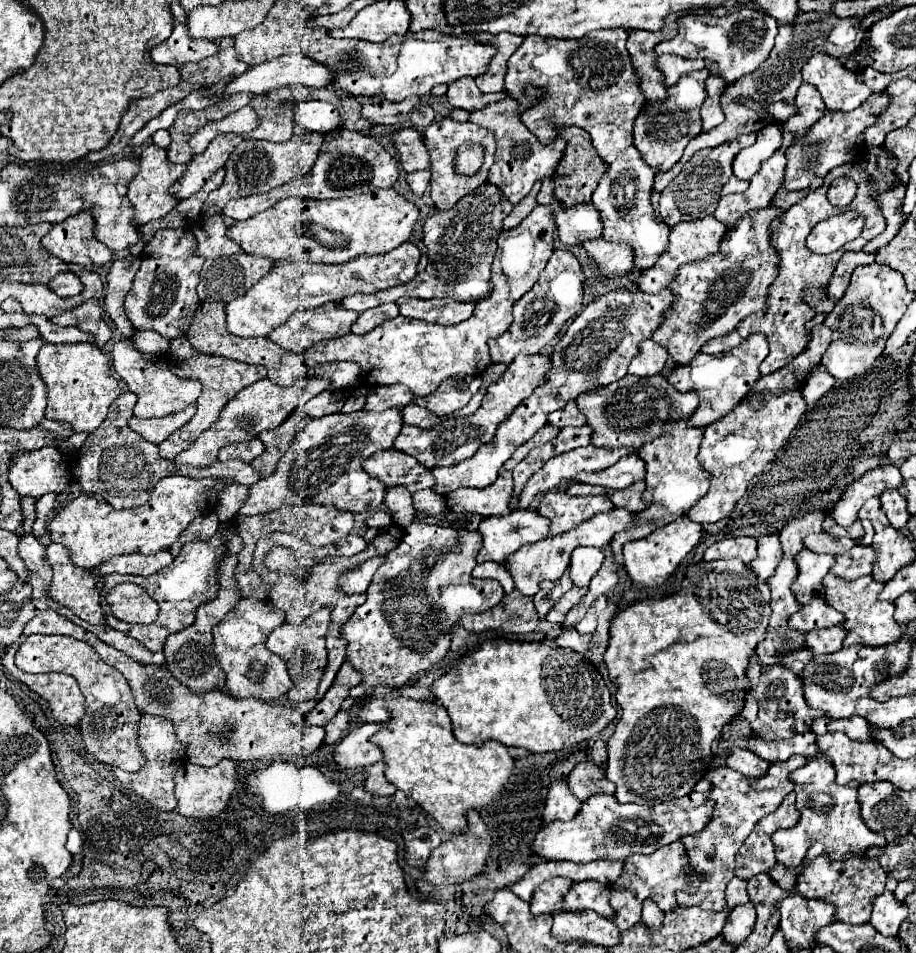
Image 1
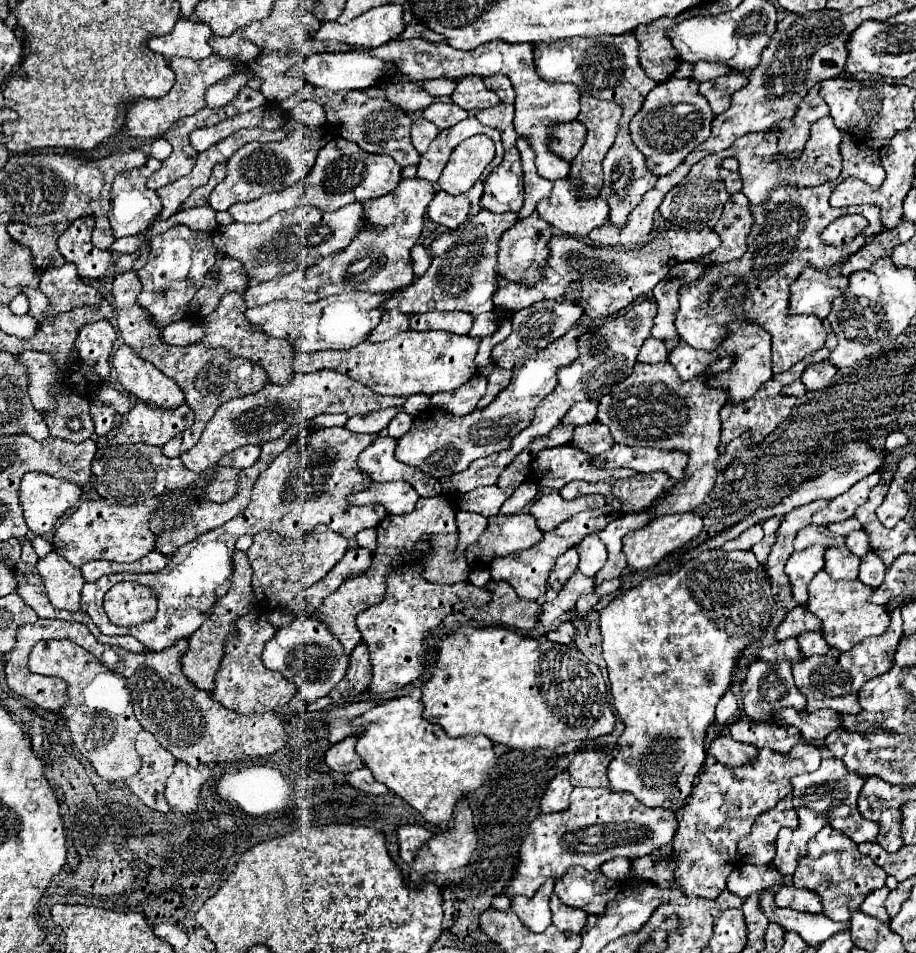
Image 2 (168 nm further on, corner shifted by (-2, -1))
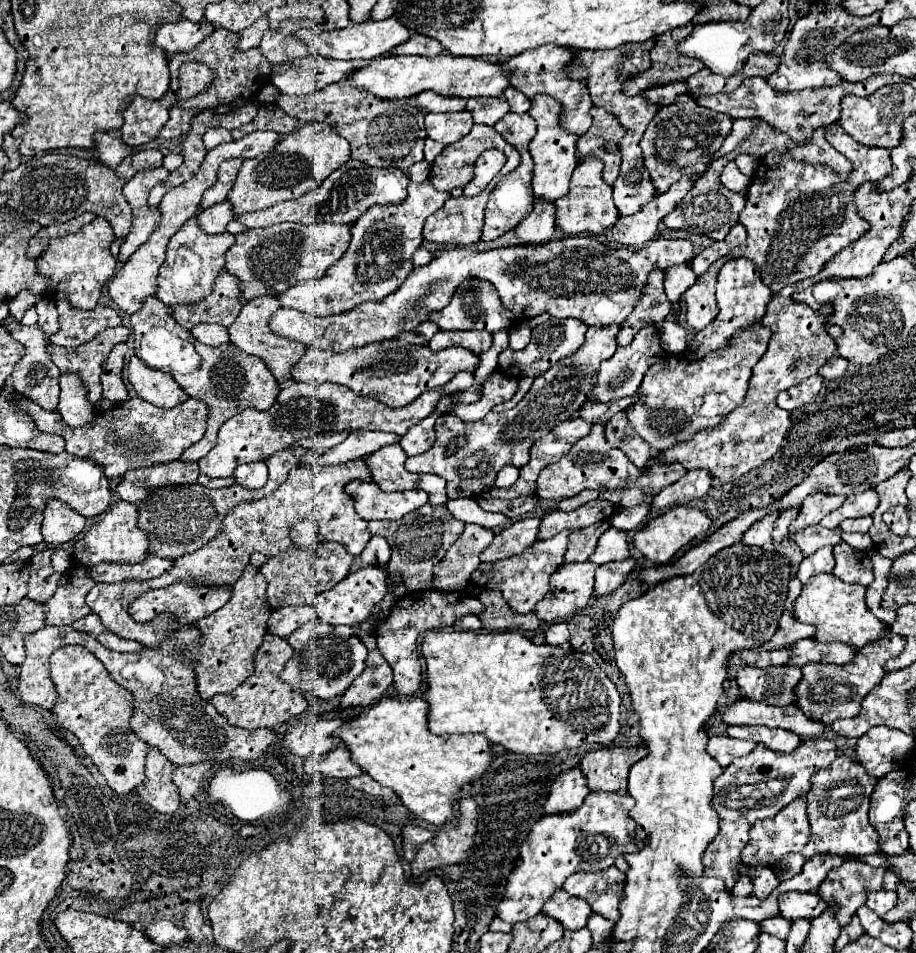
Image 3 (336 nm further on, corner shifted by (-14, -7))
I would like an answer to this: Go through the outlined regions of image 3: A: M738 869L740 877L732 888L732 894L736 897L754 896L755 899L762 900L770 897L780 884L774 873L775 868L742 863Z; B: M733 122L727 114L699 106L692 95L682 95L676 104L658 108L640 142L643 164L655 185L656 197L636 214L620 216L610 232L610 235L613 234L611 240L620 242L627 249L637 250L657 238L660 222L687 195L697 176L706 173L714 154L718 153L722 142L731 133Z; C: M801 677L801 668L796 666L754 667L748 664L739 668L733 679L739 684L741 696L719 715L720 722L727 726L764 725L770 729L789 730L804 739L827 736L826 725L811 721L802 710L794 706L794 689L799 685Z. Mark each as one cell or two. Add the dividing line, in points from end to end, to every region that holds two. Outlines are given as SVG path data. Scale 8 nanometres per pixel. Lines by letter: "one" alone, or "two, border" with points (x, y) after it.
A: two, border (740, 876), (747, 876), (751, 880), (752, 895)
B: two, border (696, 176), (689, 176), (679, 180), (665, 192), (656, 196)
C: two, border (741, 696), (764, 701), (772, 705), (793, 704)

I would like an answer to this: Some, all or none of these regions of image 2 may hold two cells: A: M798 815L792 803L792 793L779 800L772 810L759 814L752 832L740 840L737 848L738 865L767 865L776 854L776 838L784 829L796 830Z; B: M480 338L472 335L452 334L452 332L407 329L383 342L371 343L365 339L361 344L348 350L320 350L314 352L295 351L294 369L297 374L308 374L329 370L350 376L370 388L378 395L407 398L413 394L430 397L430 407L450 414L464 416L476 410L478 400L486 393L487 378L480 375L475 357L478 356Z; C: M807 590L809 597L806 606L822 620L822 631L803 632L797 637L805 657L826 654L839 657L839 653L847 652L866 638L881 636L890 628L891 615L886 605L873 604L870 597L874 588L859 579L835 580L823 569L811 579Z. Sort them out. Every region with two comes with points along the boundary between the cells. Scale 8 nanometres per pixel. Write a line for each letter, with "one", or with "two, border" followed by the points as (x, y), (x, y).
A: one
B: two, border (478, 374), (455, 389), (439, 391), (429, 396)
C: two, border (821, 632), (822, 637), (840, 652)

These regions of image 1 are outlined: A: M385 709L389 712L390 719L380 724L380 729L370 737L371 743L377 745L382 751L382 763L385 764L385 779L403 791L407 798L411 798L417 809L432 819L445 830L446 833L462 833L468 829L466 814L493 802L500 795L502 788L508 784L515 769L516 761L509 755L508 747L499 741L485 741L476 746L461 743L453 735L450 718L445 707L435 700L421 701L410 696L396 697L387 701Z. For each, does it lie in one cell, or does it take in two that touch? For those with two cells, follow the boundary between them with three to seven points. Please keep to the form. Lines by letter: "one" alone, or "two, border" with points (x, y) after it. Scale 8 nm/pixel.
A: one

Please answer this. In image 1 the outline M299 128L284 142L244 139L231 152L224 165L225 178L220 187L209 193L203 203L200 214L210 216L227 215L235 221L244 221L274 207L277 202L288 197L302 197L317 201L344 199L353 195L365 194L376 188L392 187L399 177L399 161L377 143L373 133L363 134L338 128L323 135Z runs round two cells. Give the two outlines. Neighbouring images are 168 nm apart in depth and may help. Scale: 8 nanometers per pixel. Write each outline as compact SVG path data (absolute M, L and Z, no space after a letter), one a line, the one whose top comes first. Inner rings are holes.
M296 128L294 135L284 142L244 139L231 152L231 156L224 165L226 172L224 181L219 188L206 197L200 214L206 216L222 214L227 202L232 199L268 193L284 183L308 174L308 171L313 168L318 151L323 144L323 135L321 134Z
M338 128L326 133L324 139L313 168L308 171L308 174L284 183L268 193L232 199L223 208L222 215L232 217L235 221L244 221L274 207L277 202L288 197L302 197L317 201L344 199L365 194L366 191L376 188L392 187L398 180L401 168L399 161L377 143L373 133L363 134Z

